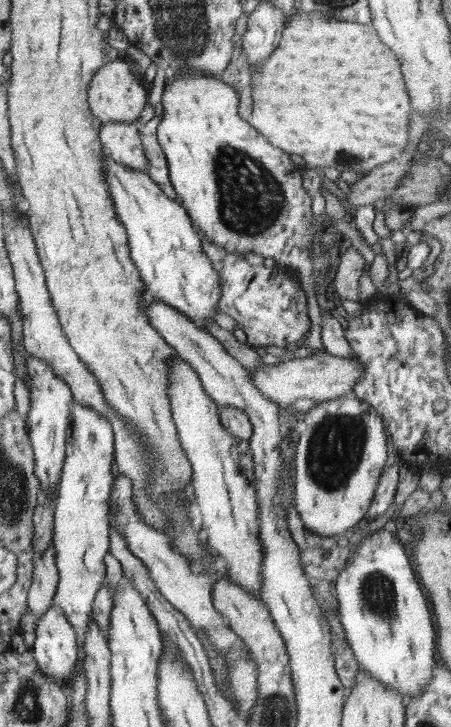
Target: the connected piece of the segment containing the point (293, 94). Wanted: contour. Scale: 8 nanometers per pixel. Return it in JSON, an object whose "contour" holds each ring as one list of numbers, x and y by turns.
{"contour":[[308,12,306,14,293,13,289,17,289,22,283,30,282,40,276,46,276,50,268,56,268,60,258,66,254,73,251,73,252,92,252,113,247,121,256,128,260,134,264,135,268,142,281,148,284,152,297,154,305,160,305,167,323,168,332,166,340,172,353,170,359,176,368,174,374,167,382,165,402,154,409,140,408,132,408,112,410,112,410,100,408,100,408,90,400,74,400,64,394,56,392,50,386,48,386,44,380,42,376,27,370,24,351,24,350,22,339,22,338,20,328,20,320,12]]}

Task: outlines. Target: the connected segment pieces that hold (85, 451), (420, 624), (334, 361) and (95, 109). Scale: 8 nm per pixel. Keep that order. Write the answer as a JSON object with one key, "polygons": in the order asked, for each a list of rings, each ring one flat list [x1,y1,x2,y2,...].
{"polygons":[[[72,402,66,430,66,460,60,474,59,492,55,500,53,548,59,582,53,604,72,624,78,642,78,666,84,672,84,638,92,620,96,592,106,582,104,556,109,552,110,524,108,503,114,474,110,466,115,457,115,438,112,424,96,410]],[[378,530,366,536,360,542,358,552,350,562,344,564,336,578,335,592,339,601,339,619,345,630,345,637,350,644,357,663,366,672,370,672,378,682,392,686,408,702,410,698,424,693,424,686,434,678,434,626,430,614,429,602,418,585,415,572,410,564,404,545,398,536,388,530]],[[325,352,319,355,308,356,278,362,278,364,260,364,258,369,249,370,254,386,279,406,292,407,296,400,310,400,322,402,336,399,350,393,354,385,360,380,360,375,366,368,356,358,346,359,331,356]],[[112,59,102,65,100,70,94,73,90,85,88,85,88,104,92,114,101,123,108,122,137,122,140,113,148,106,149,95,139,79,130,71,130,64,122,59]]]}

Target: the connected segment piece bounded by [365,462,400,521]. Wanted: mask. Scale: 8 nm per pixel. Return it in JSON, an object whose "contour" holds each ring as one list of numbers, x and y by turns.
{"contour":[[396,462,391,466,385,466,379,478,375,498,372,500,365,520,376,520,378,516,382,516,390,508,398,487,399,470,400,464]]}

